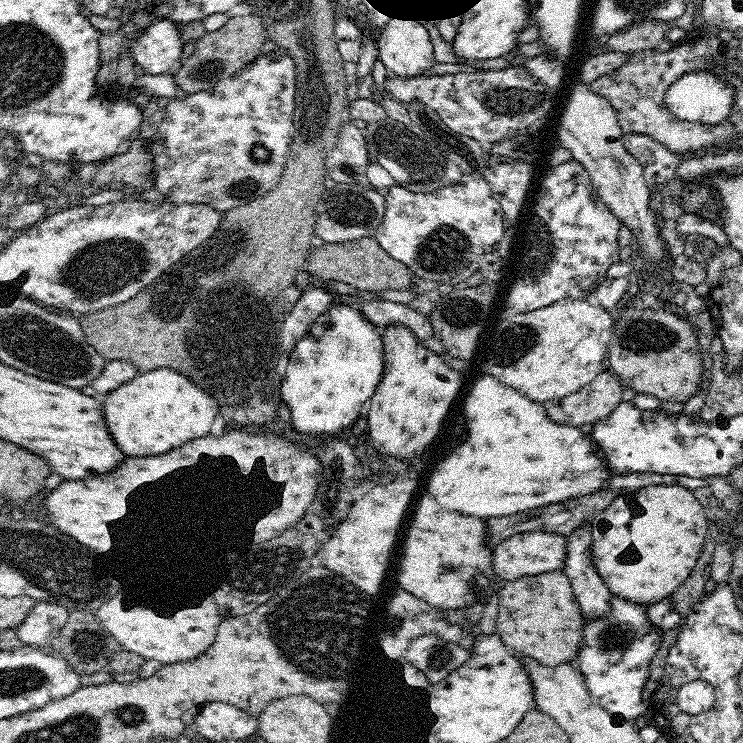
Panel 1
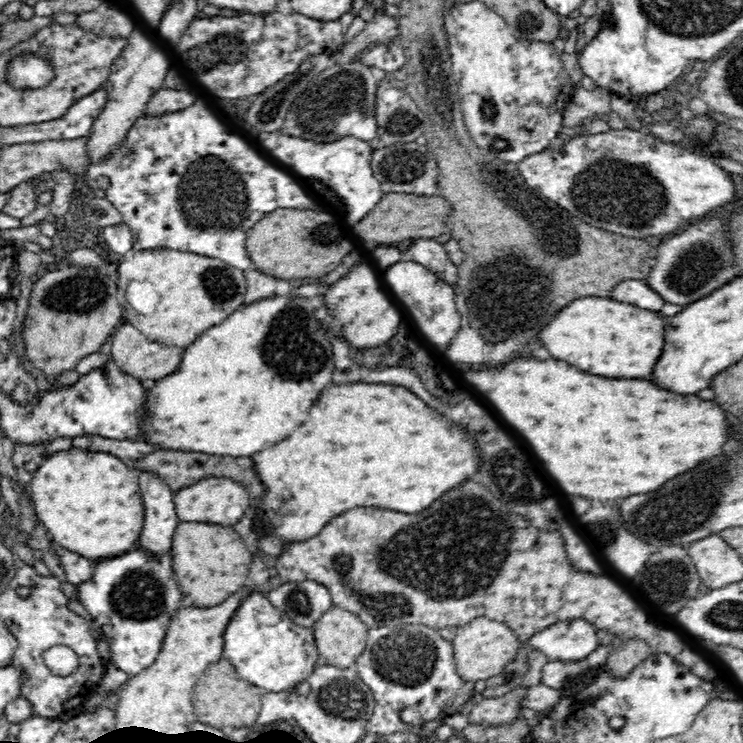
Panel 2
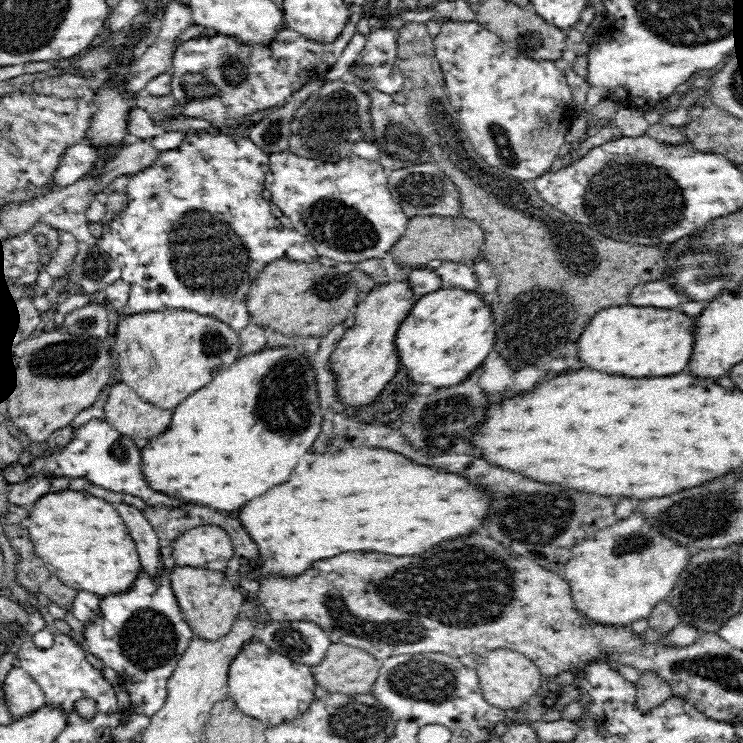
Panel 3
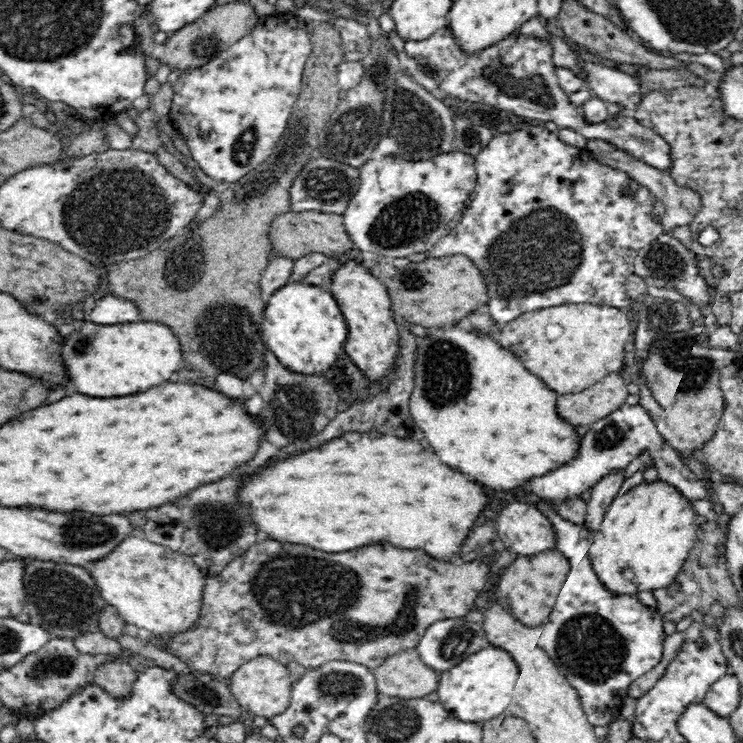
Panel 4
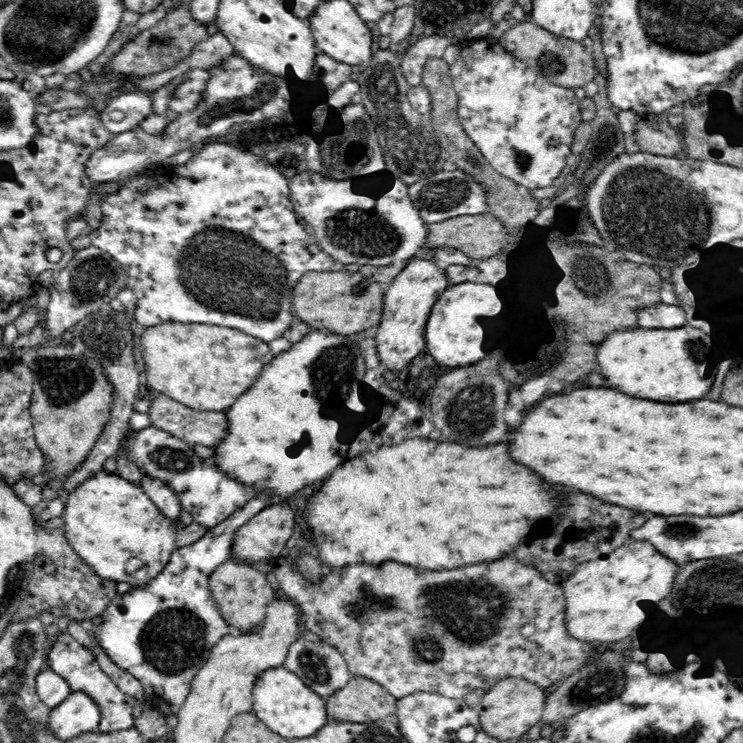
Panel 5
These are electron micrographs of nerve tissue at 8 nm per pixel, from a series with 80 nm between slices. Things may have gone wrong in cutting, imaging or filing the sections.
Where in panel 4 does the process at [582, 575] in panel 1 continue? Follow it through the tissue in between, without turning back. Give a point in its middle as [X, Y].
[601, 494]

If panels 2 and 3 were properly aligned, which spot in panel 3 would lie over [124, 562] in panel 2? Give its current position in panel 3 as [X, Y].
[130, 606]

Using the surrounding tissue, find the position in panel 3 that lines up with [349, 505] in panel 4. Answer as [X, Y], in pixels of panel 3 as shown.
[391, 516]

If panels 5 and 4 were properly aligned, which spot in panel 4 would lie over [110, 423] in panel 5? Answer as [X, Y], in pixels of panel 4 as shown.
[655, 404]

